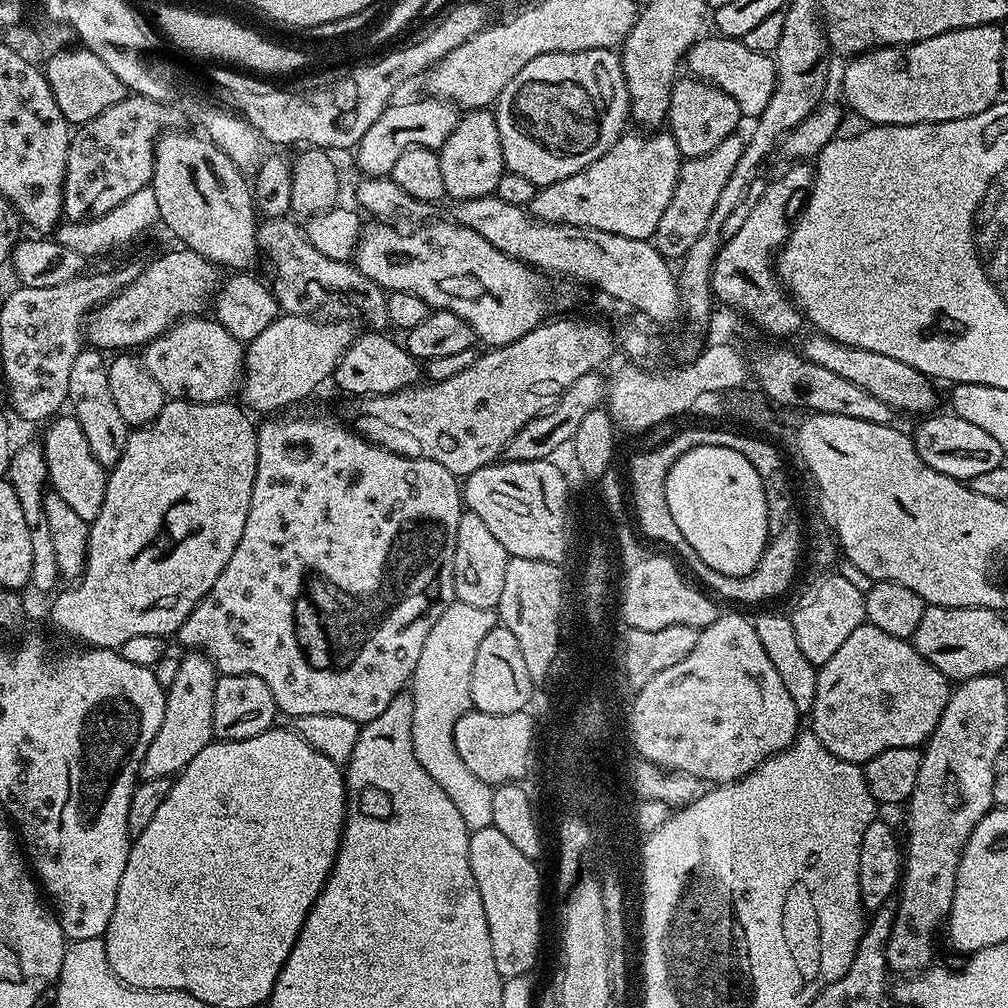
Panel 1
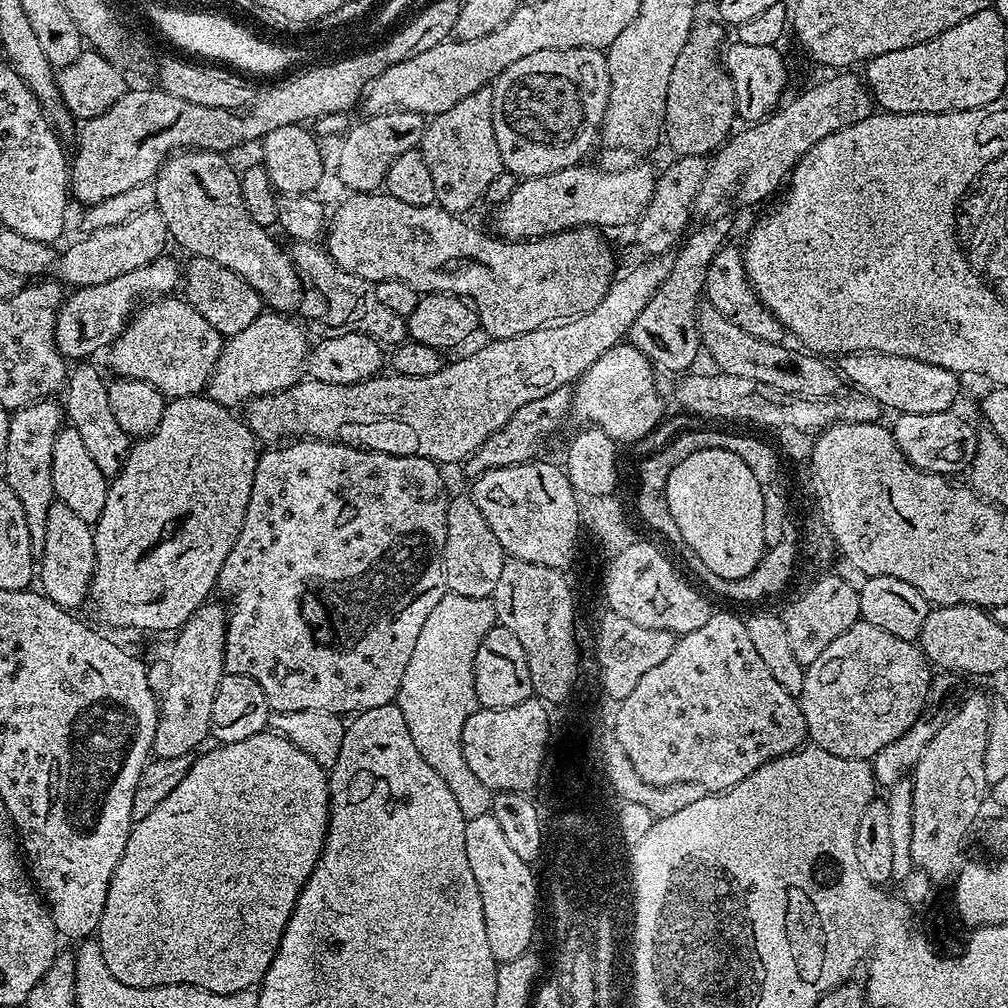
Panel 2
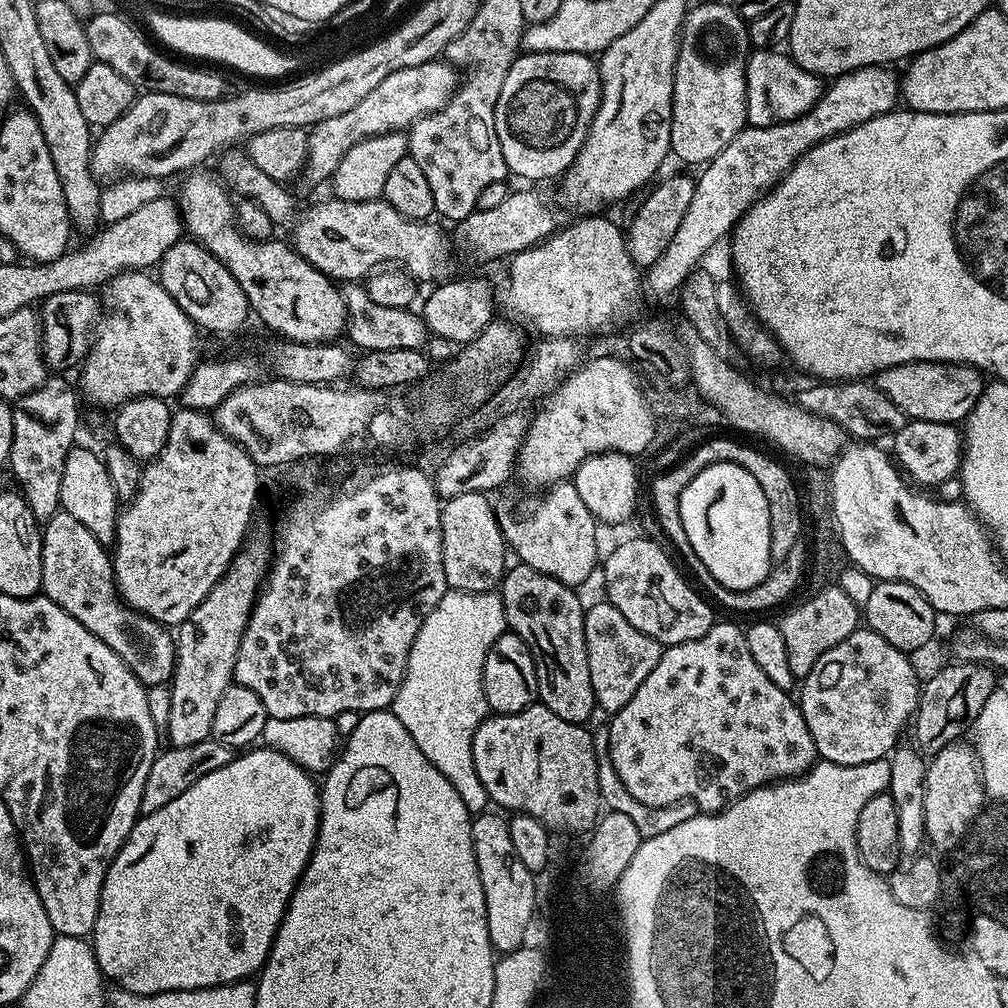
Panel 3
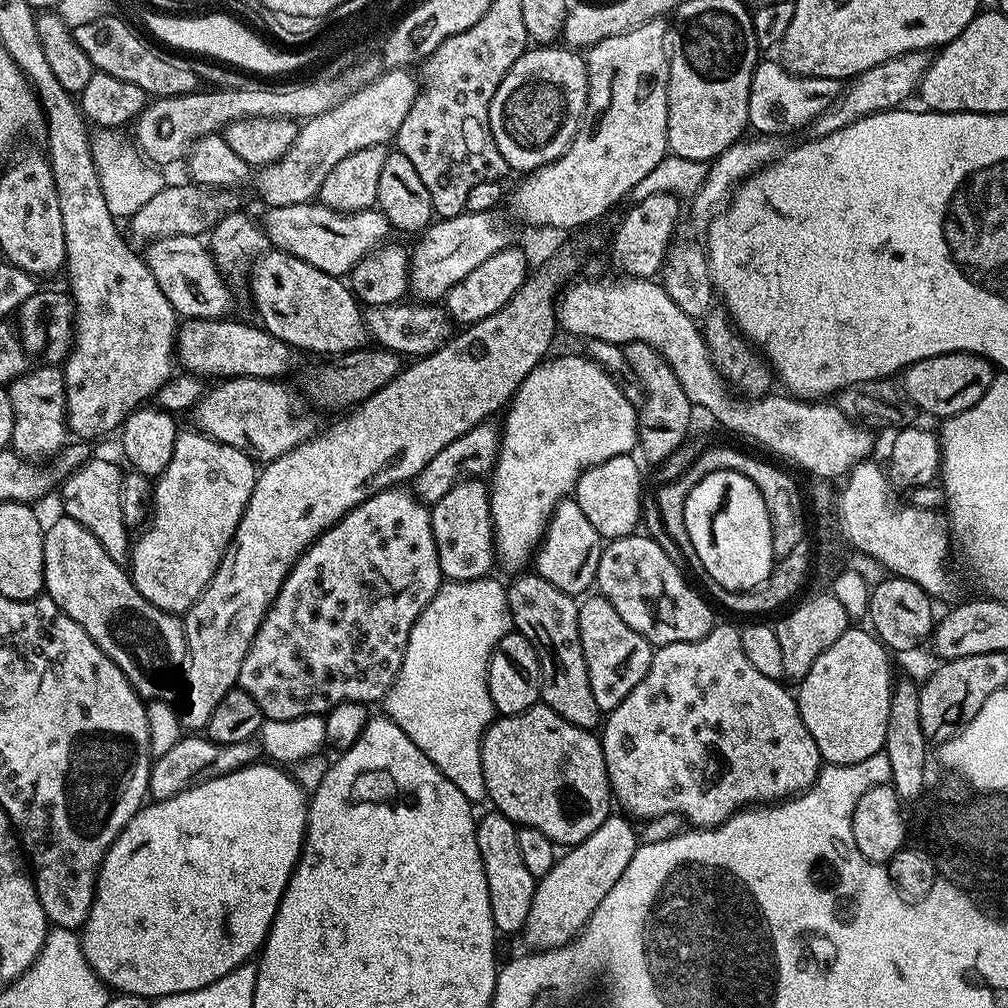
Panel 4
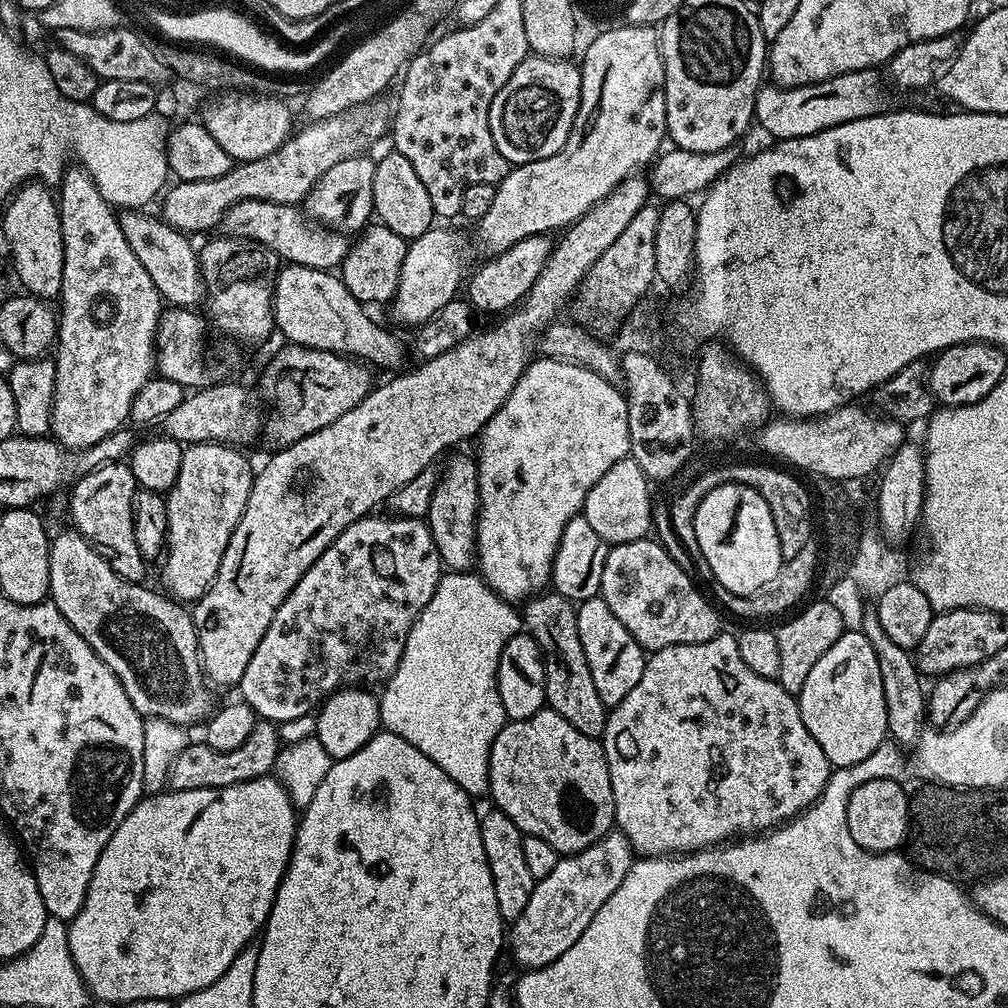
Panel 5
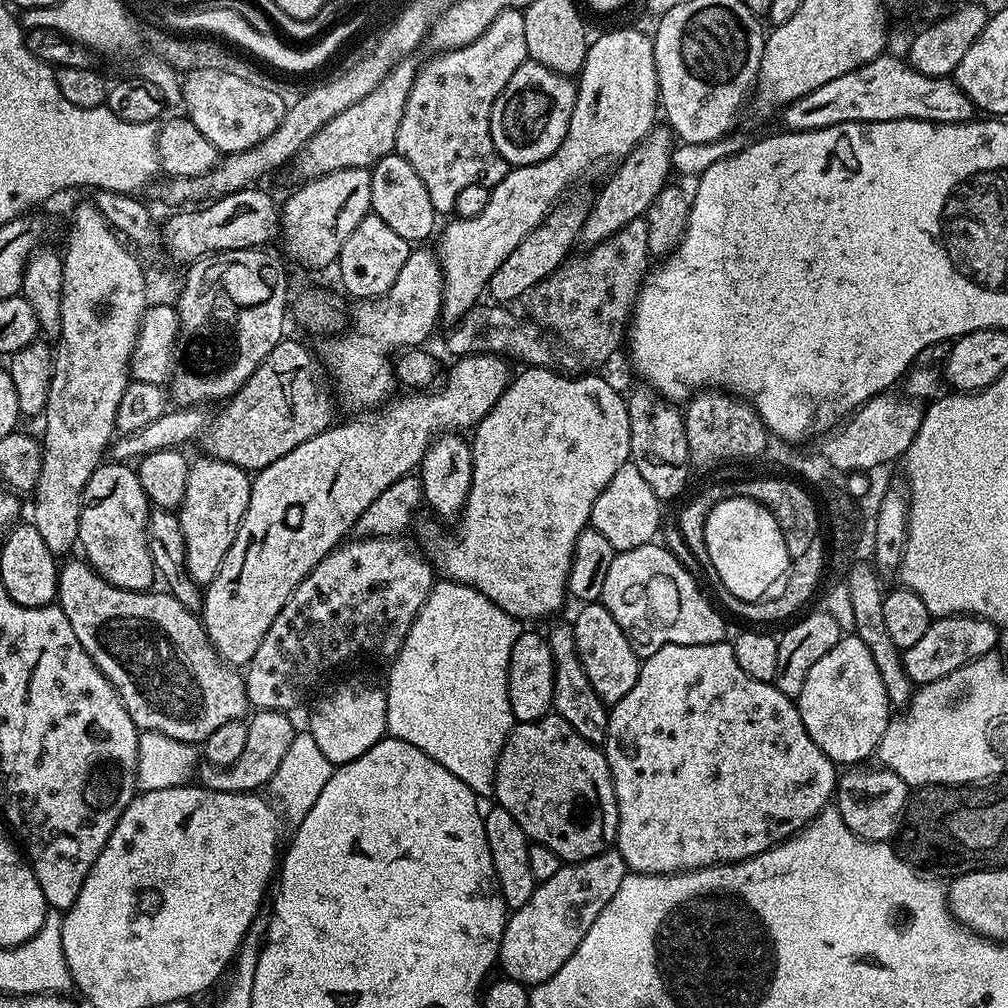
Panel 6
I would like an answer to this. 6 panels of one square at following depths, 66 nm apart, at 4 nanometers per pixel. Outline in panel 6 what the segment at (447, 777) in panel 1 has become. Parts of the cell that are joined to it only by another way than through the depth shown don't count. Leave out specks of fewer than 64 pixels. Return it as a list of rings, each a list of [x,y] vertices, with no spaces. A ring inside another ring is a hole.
[[[440,578],[433,583],[422,610],[416,615],[410,630],[406,634],[406,642],[400,648],[400,655],[391,661],[392,669],[388,672],[388,684],[386,683],[388,693],[387,735],[394,740],[410,742],[410,746],[418,746],[418,750],[430,754],[430,758],[434,758],[434,762],[446,766],[446,770],[450,770],[450,774],[462,778],[462,782],[466,782],[466,786],[470,786],[470,790],[480,798],[491,797],[495,793],[496,763],[514,723],[510,710],[510,694],[508,693],[508,663],[510,662],[510,650],[514,650],[514,642],[520,636],[521,631],[521,621],[515,620],[510,614],[506,614],[506,610],[502,610],[494,602],[490,602],[490,598],[486,598],[478,590],[460,584],[457,580]]]

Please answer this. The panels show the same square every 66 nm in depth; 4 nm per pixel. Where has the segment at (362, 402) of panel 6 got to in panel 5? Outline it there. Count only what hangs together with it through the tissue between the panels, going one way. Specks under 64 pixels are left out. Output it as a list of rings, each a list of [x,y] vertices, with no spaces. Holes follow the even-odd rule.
[[[433,226],[431,230],[429,230],[426,234],[422,234],[418,238],[414,238],[410,241],[408,245],[408,249],[406,250],[406,258],[404,259],[404,265],[402,266],[402,274],[400,275],[400,281],[398,282],[398,290],[396,291],[396,295],[392,297],[390,301],[390,309],[392,308],[392,316],[397,320],[400,324],[412,324],[411,326],[419,326],[427,322],[436,312],[442,310],[447,303],[455,301],[457,299],[458,294],[456,291],[461,291],[462,285],[466,280],[466,272],[464,276],[464,263],[468,260],[468,240],[463,236],[460,232],[455,232],[452,228],[440,228],[440,226]]]

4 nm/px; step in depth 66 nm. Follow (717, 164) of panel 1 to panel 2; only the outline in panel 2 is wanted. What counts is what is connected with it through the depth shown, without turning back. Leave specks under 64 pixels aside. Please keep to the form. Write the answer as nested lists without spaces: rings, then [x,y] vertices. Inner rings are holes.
[[[681,156],[673,159],[673,164],[659,173],[656,193],[644,215],[638,221],[640,244],[649,252],[649,257],[660,258],[677,247],[685,239],[696,208],[696,199],[710,173],[710,164],[703,156]]]

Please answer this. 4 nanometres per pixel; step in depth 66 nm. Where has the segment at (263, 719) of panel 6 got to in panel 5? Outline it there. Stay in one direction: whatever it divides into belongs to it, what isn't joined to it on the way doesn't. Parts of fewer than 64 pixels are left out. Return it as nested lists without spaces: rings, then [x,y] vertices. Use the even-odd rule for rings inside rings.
[[[257,722],[254,730],[250,730],[250,738],[229,752],[216,752],[203,742],[189,742],[186,750],[174,758],[174,766],[170,766],[167,787],[174,792],[221,788],[269,775],[275,769],[281,747],[280,729],[271,722]]]

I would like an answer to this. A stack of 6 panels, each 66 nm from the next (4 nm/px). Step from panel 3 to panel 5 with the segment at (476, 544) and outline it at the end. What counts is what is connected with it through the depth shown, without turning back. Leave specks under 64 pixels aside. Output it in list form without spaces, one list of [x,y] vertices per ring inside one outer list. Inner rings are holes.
[[[468,456],[447,457],[448,465],[442,468],[440,480],[430,498],[430,510],[426,523],[434,538],[434,546],[440,555],[440,563],[445,569],[453,572],[469,571],[476,564],[476,518],[480,515],[480,469],[477,461]]]

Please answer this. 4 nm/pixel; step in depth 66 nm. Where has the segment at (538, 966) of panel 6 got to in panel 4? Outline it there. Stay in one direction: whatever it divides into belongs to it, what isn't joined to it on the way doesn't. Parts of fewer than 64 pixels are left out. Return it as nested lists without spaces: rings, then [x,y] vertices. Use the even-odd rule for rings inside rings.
[[[613,814],[580,844],[573,844],[568,852],[557,859],[550,873],[537,881],[530,913],[522,929],[522,937],[536,950],[551,950],[571,944],[588,924],[589,918],[598,910],[598,902],[610,894],[614,882],[622,878],[630,858],[634,858],[638,847],[633,821],[623,815]],[[628,819],[628,820],[623,820]]]

